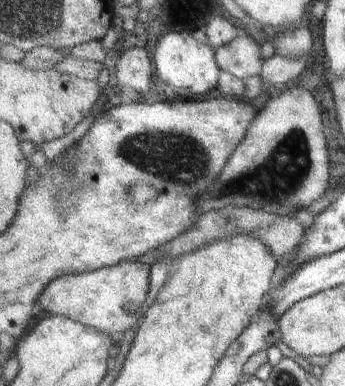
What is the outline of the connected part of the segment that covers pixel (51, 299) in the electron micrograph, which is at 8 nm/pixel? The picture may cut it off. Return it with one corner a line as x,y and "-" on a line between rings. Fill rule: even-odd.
138,260
125,261
117,266
98,271
76,273
56,279
48,285
40,299
43,311
60,314
90,325
104,333
110,333
118,342
124,333
137,329
145,317
144,305
152,289
152,265

